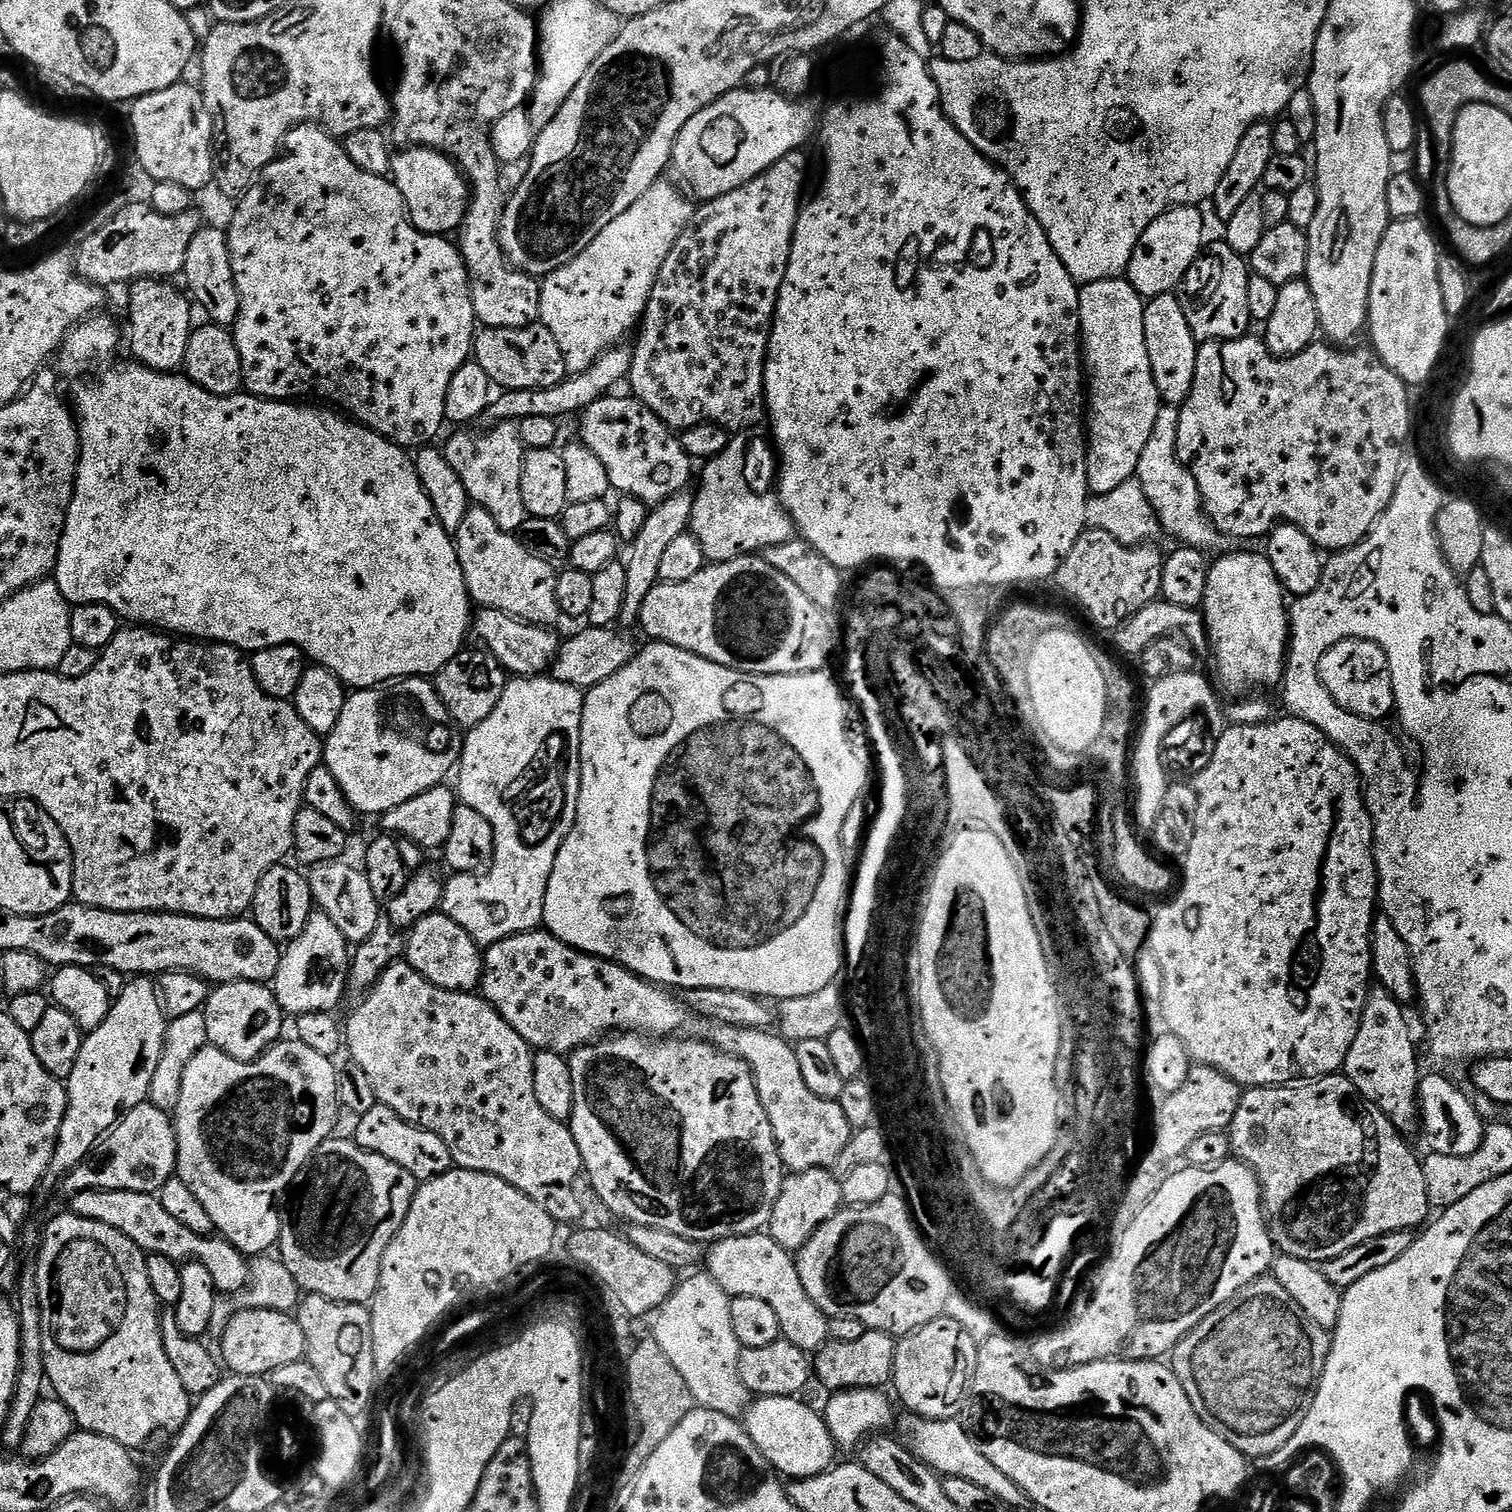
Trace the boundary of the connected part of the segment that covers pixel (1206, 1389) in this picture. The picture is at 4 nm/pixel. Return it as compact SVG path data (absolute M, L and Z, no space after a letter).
M1261 1278L1242 1286L1234 1298L1222 1302L1214 1314L1202 1318L1172 1349L1170 1367L1178 1382L1182 1382L1182 1390L1186 1390L1186 1398L1190 1398L1190 1406L1194 1406L1198 1418L1246 1458L1269 1456L1282 1450L1294 1438L1298 1426L1302 1426L1302 1418L1306 1418L1314 1402L1328 1351L1332 1349L1329 1329L1316 1322L1276 1280Z

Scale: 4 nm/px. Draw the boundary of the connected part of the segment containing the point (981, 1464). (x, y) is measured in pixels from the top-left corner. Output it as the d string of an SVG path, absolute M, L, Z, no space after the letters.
M908 1414L905 1417L900 1428L904 1431L903 1439L907 1447L933 1472L941 1477L953 1476L975 1482L977 1486L990 1490L990 1494L1002 1498L1002 1502L1007 1504L1009 1509L1016 1510L1026 1504L1022 1489L1013 1480L1006 1478L1006 1474L1002 1474L1002 1470L998 1470L998 1466L994 1466L994 1462L990 1462L990 1458L986 1458L986 1454L982 1454L978 1446L974 1446L970 1434L959 1419L928 1420L925 1416L915 1414Z

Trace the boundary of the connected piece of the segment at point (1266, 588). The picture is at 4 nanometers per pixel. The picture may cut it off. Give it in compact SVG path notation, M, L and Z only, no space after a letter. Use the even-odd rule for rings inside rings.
M1263 551L1228 552L1211 561L1202 613L1210 652L1216 655L1216 672L1226 691L1252 694L1255 688L1277 687L1283 681L1289 611L1278 574Z

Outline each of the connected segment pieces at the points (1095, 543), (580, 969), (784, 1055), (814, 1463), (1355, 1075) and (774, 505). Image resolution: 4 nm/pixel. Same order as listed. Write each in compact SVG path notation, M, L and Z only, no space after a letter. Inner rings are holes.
M1089 527L1056 569L1054 583L1100 628L1115 630L1161 595L1165 557L1152 546L1118 542L1106 530Z
M547 930L520 932L497 944L487 945L484 952L484 976L480 980L484 999L490 1001L494 1010L522 1034L522 1038L533 1050L547 1050L571 1054L577 1048L609 1034L643 1034L649 1038L668 1038L690 1019L683 999L676 1000L667 987L643 980L629 968L604 960L601 956L590 956L579 952Z
M729 1024L713 1029L711 1043L731 1056L740 1057L750 1066L785 1169L789 1173L831 1169L832 1164L838 1162L838 1154L846 1150L846 1142L850 1142L854 1129L846 1122L839 1100L818 1098L818 1094L806 1087L795 1047L772 1030L735 1028Z
M762 1396L751 1401L742 1420L754 1446L762 1450L768 1463L784 1478L822 1474L833 1467L837 1459L838 1445L832 1439L823 1415L802 1401L794 1396Z
M1373 987L1368 993L1358 1035L1346 1054L1342 1072L1360 1096L1379 1106L1401 1136L1412 1138L1422 1128L1419 1097L1422 1071L1416 1065L1416 1044L1412 1041L1412 1032L1408 1029L1408 1020L1403 1011L1405 1009L1400 1001L1394 999L1386 989Z
M759 431L735 433L729 439L726 450L713 460L703 465L704 473L699 473L700 489L695 489L694 510L690 531L698 538L702 546L702 554L713 564L721 564L739 556L750 556L763 553L765 548L788 544L797 535L796 523L788 517L784 507L780 505L780 497L774 491L778 480L778 456L774 444L767 435L759 436Z

